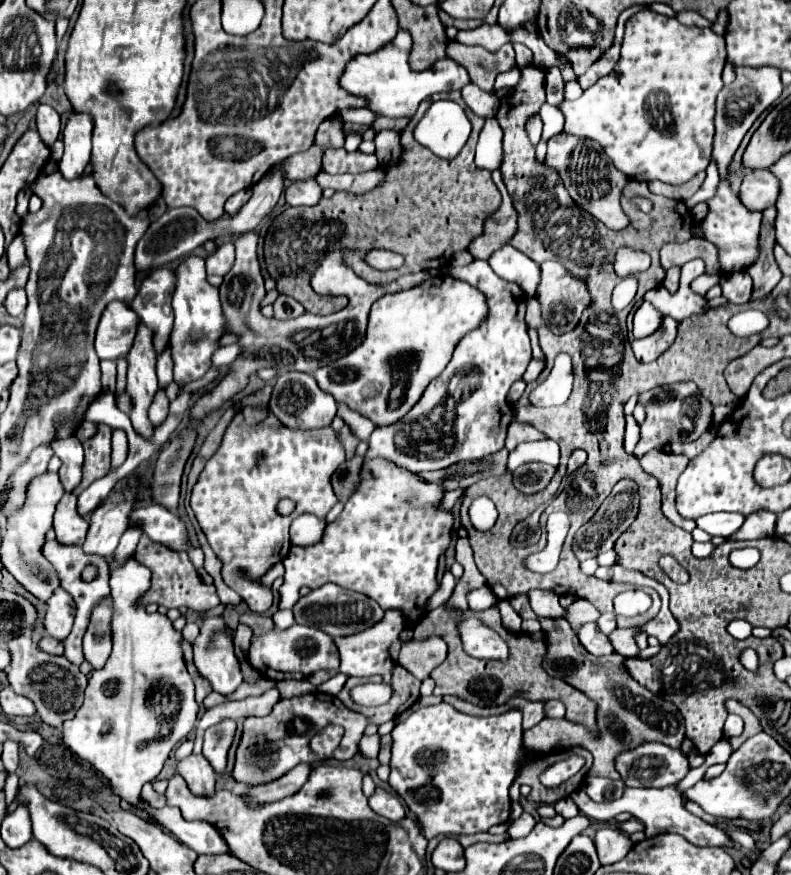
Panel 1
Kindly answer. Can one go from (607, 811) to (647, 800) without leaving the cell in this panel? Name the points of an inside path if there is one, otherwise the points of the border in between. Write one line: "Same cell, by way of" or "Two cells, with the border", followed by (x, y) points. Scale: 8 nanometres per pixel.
Same cell, by way of (632, 804)

